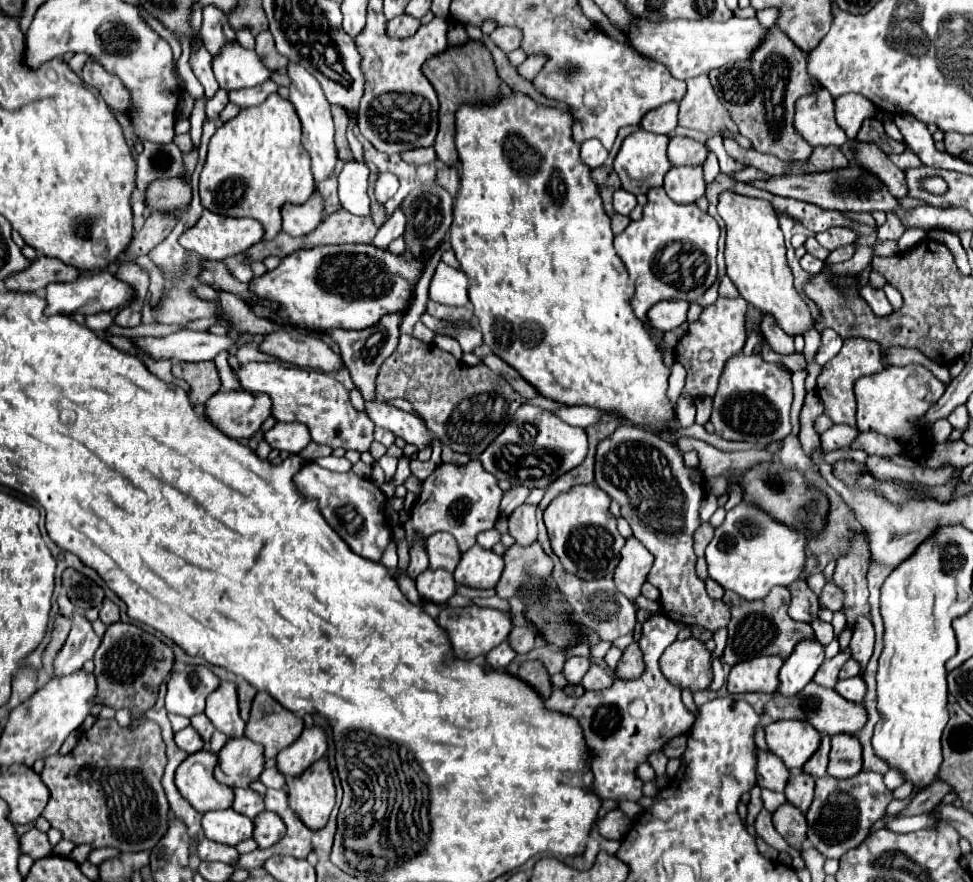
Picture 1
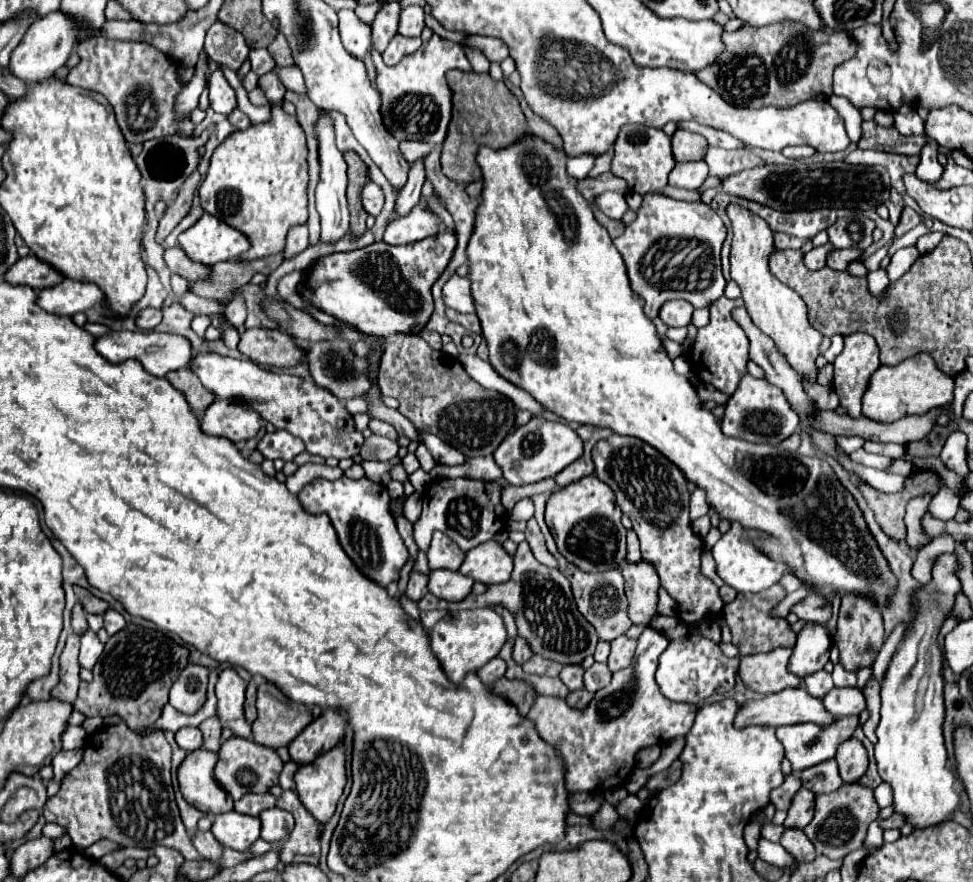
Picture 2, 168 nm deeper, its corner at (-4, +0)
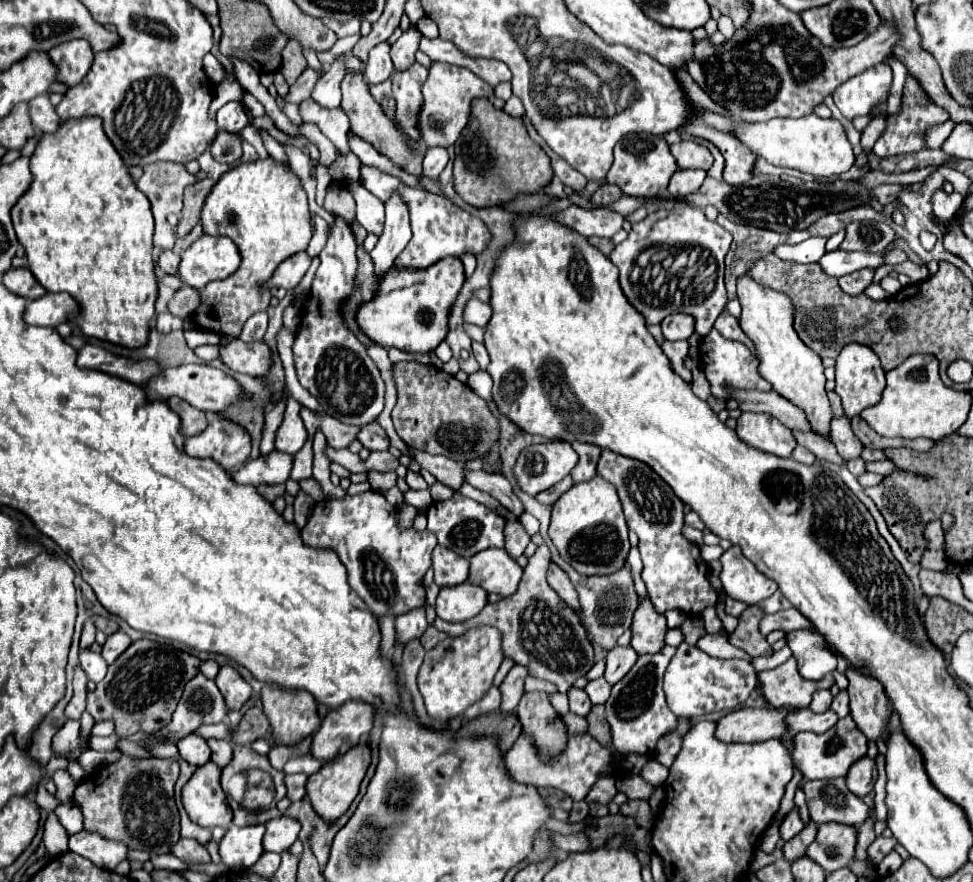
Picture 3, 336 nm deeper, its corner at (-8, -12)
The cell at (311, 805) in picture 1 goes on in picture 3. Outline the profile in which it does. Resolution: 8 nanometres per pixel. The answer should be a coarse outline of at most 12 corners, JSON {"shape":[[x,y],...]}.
{"shape":[[365,743],[307,779],[319,817],[337,821],[371,763]]}

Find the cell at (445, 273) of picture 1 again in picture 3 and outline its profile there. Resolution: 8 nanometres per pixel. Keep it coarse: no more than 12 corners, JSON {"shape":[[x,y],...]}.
{"shape":[[479,299],[465,303],[463,319],[485,327],[491,319],[491,307]]}

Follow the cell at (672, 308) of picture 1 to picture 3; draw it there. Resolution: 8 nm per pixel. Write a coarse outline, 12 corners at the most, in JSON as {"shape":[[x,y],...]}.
{"shape":[[687,315],[663,319],[667,341],[689,339],[695,319]]}

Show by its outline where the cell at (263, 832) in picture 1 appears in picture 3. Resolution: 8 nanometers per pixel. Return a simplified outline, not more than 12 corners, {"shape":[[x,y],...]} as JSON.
{"shape":[[285,815],[267,821],[263,849],[287,851],[301,831],[299,821]]}

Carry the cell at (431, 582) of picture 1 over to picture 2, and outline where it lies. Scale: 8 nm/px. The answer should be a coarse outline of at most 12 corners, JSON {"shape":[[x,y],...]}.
{"shape":[[439,569],[429,573],[429,591],[445,601],[463,601],[473,577]]}

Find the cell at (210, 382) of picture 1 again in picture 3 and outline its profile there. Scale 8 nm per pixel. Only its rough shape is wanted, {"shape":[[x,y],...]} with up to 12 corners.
{"shape":[[179,397],[167,403],[181,417],[185,437],[207,427],[205,411]]}

